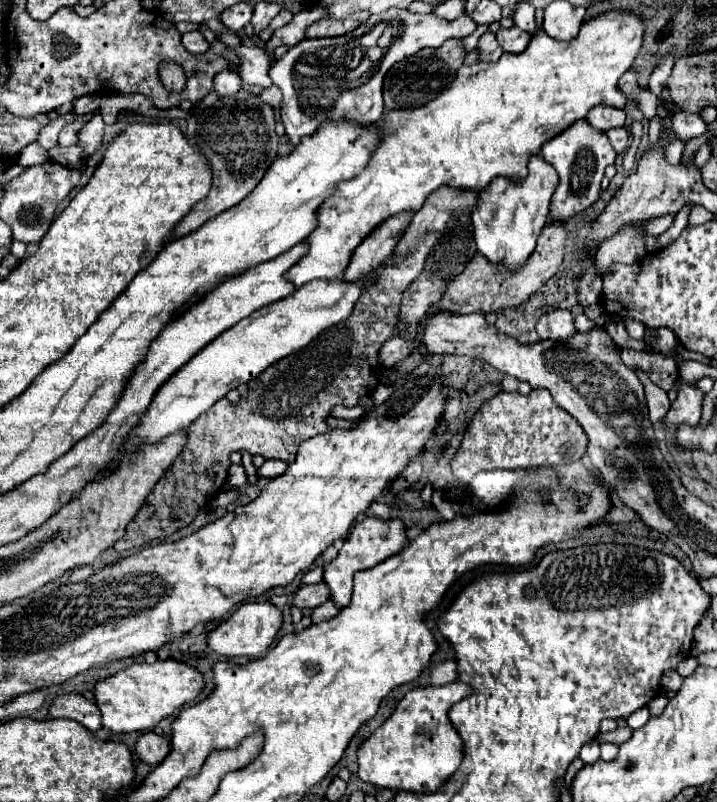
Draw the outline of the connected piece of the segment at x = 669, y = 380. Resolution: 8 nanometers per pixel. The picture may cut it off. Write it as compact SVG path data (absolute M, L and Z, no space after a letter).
M623 348L621 360L629 368L641 368L651 378L651 382L663 390L671 390L675 380L679 378L677 362L663 354L647 354L647 352Z

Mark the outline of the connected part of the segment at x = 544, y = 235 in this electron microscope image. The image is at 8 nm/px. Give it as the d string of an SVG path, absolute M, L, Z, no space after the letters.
M547 224L537 240L535 252L527 258L527 264L519 266L517 270L503 268L503 264L491 264L483 254L475 254L467 268L455 276L443 294L439 308L457 312L457 314L471 314L471 312L497 312L501 308L511 308L525 302L533 292L537 292L561 266L565 256L565 238L567 226L565 224Z

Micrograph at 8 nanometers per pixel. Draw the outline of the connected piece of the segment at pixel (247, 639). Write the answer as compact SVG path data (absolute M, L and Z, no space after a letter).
M245 602L241 604L225 622L221 622L215 630L207 636L207 646L217 652L219 656L263 656L269 646L273 644L279 628L281 628L283 616L281 610L277 610L271 602Z

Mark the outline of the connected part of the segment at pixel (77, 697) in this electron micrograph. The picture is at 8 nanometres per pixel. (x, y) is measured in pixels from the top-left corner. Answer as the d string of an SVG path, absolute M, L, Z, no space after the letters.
M63 694L57 696L49 708L51 718L69 718L83 724L87 730L97 732L101 728L101 714L93 700L87 700L81 694Z

